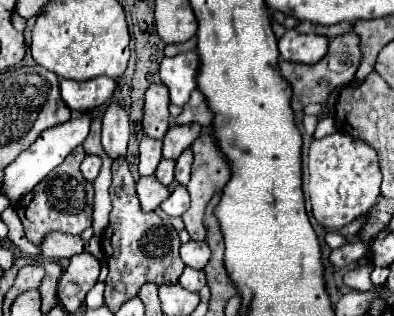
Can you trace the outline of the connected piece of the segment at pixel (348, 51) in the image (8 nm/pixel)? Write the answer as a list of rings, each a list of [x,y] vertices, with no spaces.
[[[353,32],[333,38],[331,44],[329,44],[327,56],[323,60],[319,60],[317,64],[313,64],[313,66],[293,64],[293,62],[281,60],[279,62],[279,72],[291,86],[291,108],[293,108],[293,112],[301,112],[311,102],[325,104],[327,96],[333,88],[349,84],[353,80],[359,62],[361,62],[361,50],[359,50],[359,44],[357,44],[357,36],[353,36]]]

